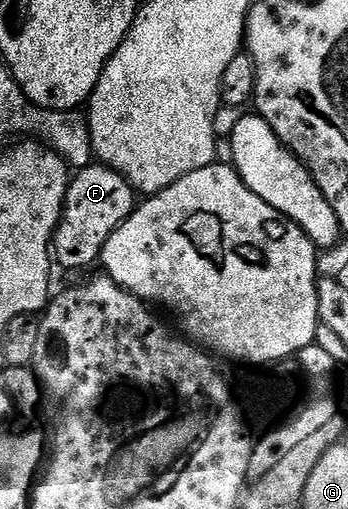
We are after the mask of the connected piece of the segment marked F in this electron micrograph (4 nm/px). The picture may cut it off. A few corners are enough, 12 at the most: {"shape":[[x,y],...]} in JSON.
{"shape":[[90,164],[68,183],[54,263],[77,270],[137,206],[131,184]]}

